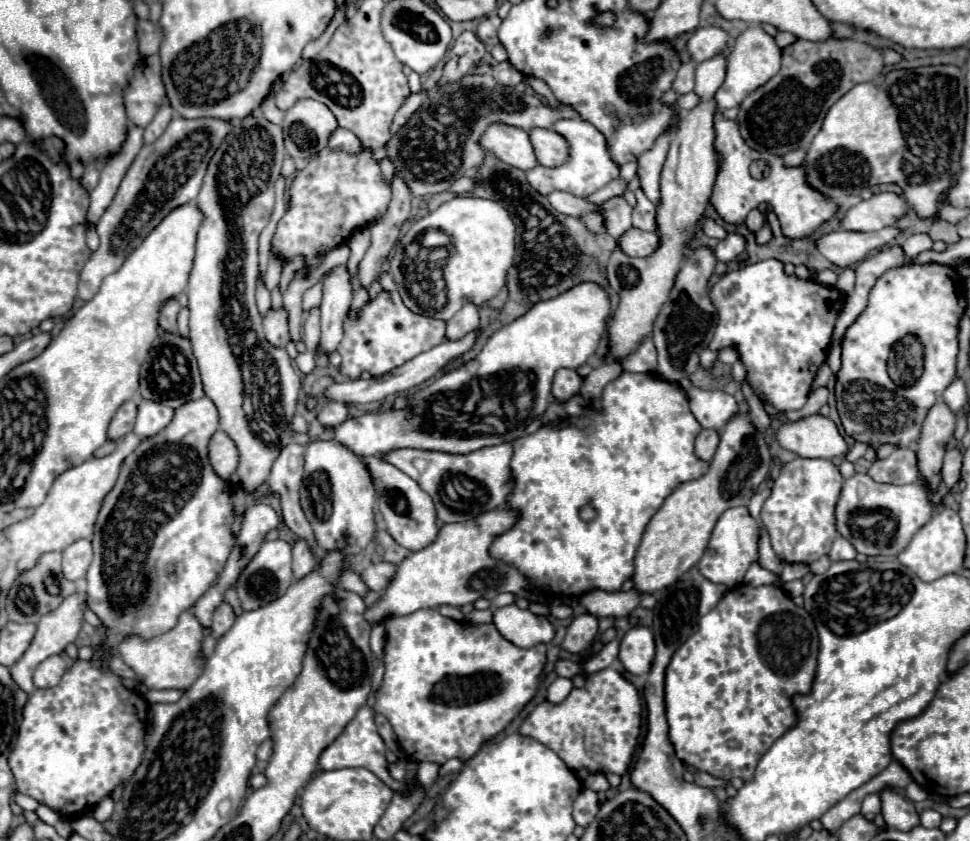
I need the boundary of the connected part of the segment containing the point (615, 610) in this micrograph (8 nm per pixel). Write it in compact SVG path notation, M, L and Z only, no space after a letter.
M592 590L578 598L578 604L588 608L594 616L604 618L624 618L630 616L630 612L638 606L640 594L636 590L628 592L604 592L604 590Z

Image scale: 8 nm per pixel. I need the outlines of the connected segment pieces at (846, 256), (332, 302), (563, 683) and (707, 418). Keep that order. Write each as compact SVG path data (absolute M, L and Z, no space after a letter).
M884 228L878 232L828 232L816 240L816 250L840 268L854 266L864 260L872 250L880 250L896 240L896 228Z
M334 266L322 280L322 304L320 304L320 350L332 352L338 348L344 332L342 322L352 302L352 282L346 266Z
M556 678L556 680L548 686L548 700L550 700L550 702L562 702L562 700L570 694L572 688L574 688L574 686L572 686L572 680L568 680L568 678Z
M690 388L688 398L690 398L690 410L702 428L714 428L722 432L728 418L738 414L736 400L724 390Z

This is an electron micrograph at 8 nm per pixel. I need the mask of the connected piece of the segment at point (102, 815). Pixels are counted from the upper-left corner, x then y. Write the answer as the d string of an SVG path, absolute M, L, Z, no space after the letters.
M105 796L95 805L93 815L99 822L108 820L113 814L114 806L115 802L113 798L111 796Z

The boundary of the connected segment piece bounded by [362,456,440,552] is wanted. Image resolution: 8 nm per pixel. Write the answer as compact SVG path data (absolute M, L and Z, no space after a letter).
M368 456L362 460L366 464L366 470L372 476L372 482L376 488L378 512L384 518L384 524L386 524L386 530L390 532L390 536L400 546L404 546L412 552L422 550L428 544L432 544L436 540L436 534L440 528L432 498L412 478L408 478L408 474L404 474L402 470L396 470L396 466L392 466L390 462L384 462L384 458Z

